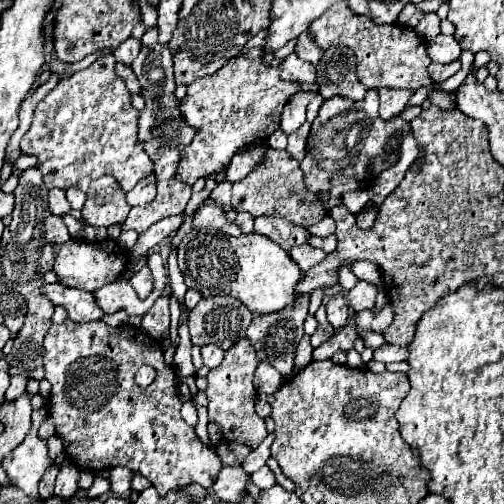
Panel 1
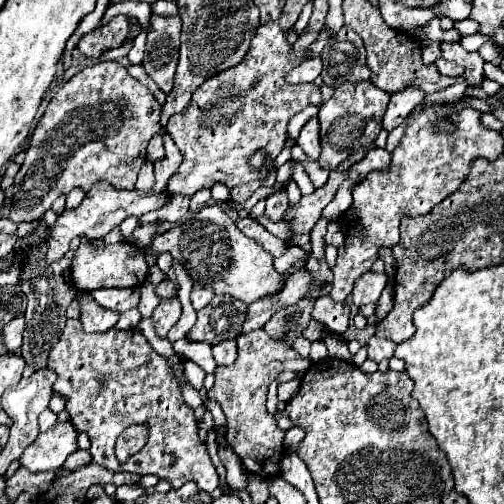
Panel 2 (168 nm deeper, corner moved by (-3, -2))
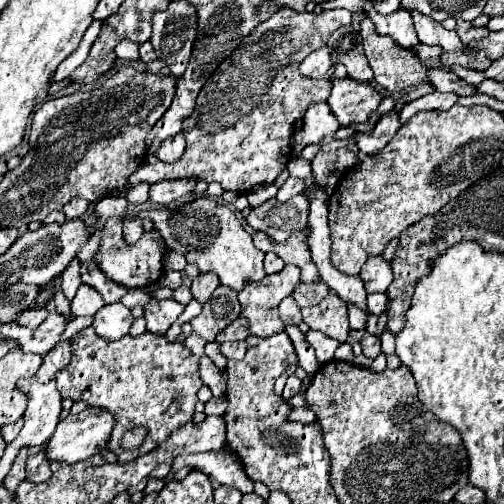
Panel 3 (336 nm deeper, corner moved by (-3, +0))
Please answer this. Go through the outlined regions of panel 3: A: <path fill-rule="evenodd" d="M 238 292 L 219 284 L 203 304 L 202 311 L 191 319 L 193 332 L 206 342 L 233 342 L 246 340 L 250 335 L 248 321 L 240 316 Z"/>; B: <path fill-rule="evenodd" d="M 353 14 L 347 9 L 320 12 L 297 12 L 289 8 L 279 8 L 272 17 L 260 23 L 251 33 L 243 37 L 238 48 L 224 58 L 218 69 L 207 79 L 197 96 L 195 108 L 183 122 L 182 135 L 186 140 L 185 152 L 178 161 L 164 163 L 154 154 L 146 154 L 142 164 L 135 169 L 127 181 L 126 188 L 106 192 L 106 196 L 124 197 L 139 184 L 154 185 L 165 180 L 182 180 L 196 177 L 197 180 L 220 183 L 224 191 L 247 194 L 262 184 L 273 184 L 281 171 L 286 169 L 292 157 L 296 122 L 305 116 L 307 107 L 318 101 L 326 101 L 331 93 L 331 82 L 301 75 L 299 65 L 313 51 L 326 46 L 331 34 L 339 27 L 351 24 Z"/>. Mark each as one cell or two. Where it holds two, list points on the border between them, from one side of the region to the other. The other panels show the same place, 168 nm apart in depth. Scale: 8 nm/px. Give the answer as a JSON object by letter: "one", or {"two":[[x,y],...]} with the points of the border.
{"A":{"two":[[239,317],[233,320],[215,338],[216,341]]},"B":"one"}

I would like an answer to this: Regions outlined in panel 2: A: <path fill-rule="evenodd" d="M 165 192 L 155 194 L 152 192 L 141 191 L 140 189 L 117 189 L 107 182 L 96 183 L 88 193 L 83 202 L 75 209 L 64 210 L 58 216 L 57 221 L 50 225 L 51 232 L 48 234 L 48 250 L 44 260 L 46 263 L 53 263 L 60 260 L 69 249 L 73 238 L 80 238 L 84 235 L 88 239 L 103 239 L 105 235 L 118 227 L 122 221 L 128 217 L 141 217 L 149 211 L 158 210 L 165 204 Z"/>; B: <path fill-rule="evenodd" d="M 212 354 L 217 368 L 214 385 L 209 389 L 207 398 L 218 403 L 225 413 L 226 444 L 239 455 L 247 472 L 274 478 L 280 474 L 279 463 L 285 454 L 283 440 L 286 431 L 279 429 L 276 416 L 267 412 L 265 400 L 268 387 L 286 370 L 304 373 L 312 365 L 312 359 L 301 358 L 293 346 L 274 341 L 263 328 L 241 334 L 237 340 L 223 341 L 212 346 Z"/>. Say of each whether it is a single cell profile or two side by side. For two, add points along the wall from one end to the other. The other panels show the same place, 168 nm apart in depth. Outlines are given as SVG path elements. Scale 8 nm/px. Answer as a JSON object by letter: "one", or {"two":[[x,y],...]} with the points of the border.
{"A":"one","B":{"two":[[236,340],[236,359],[230,364],[217,366]]}}

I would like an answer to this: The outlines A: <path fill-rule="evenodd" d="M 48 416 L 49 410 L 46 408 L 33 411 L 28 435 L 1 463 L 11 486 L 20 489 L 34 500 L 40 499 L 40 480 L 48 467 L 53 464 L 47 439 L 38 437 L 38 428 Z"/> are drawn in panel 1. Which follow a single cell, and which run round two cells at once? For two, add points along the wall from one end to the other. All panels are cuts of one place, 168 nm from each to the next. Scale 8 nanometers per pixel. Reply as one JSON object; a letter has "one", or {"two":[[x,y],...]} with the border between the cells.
{"A":"one"}

